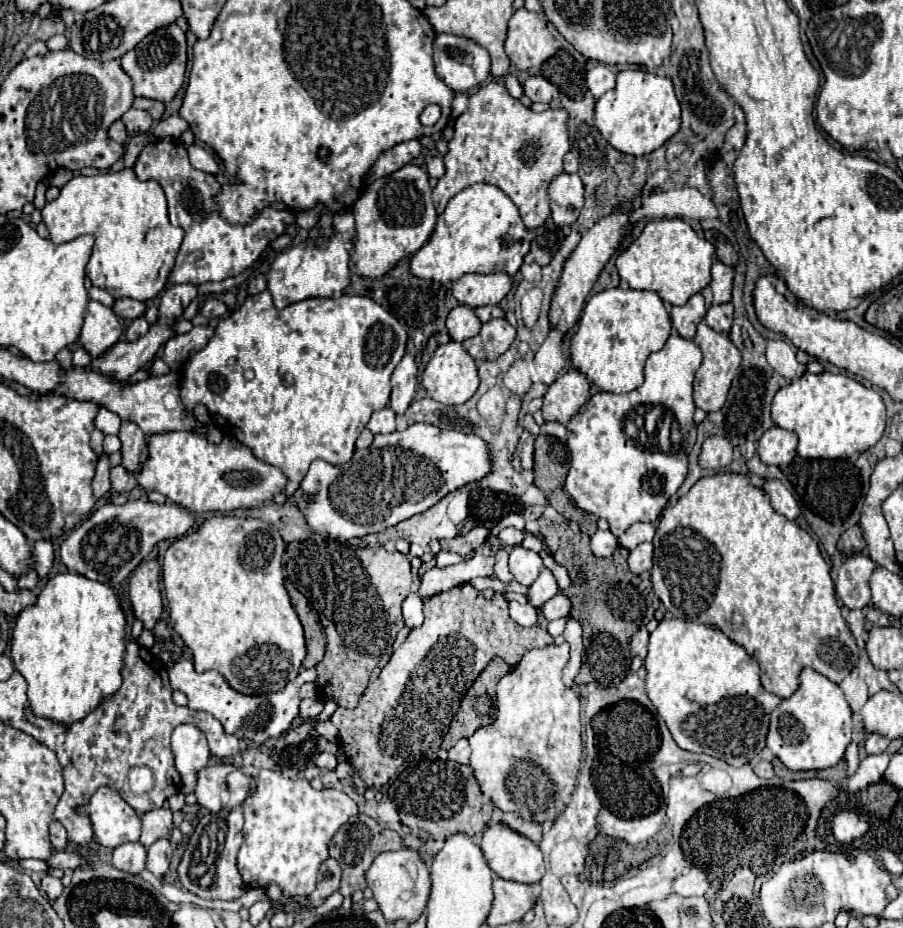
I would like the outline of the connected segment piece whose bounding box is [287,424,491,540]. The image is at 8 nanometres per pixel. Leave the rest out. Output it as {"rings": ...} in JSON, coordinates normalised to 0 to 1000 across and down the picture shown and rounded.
{"rings":[[[457,457],[446,466],[437,463],[429,470],[417,468],[409,485],[406,483],[393,485],[391,494],[384,500],[369,502],[369,500],[362,500],[360,496],[349,496],[340,513],[333,517],[322,539],[318,537],[318,541],[331,547],[331,552],[338,556],[344,571],[360,573],[367,580],[393,582],[406,575],[424,573],[431,567],[437,567],[460,554],[471,552],[473,547],[484,543],[493,532],[535,515],[537,511],[542,511],[542,506],[544,506],[542,485],[530,470],[511,468],[504,463],[491,463],[477,457]]]}

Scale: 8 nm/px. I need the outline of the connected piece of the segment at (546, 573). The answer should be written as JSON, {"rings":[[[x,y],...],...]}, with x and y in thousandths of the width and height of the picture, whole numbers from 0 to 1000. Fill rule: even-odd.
{"rings":[[[604,612],[604,614],[599,616],[599,621],[586,631],[586,651],[597,657],[597,655],[601,655],[601,651],[604,651],[608,644],[612,644],[617,638],[619,638],[617,627],[615,627],[610,614]]]}

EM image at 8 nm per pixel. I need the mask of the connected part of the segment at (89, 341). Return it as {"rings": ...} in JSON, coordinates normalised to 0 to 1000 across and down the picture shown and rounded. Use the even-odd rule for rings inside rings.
{"rings":[[[99,323],[94,349],[90,356],[90,371],[101,384],[110,384],[134,364],[134,349],[125,332]]]}

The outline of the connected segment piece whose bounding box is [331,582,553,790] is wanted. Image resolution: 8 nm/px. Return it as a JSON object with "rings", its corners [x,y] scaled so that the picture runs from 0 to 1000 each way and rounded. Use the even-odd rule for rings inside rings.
{"rings":[[[513,627],[477,642],[471,649],[468,672],[453,679],[451,690],[406,739],[398,761],[391,765],[373,763],[367,772],[384,819],[398,825],[398,836],[411,851],[420,851],[444,823],[486,808],[511,752],[544,709],[553,707],[570,718],[581,703],[608,694],[612,694],[612,688],[606,679],[597,675],[579,677],[566,668],[561,644],[555,638],[539,647],[535,638]]]}

